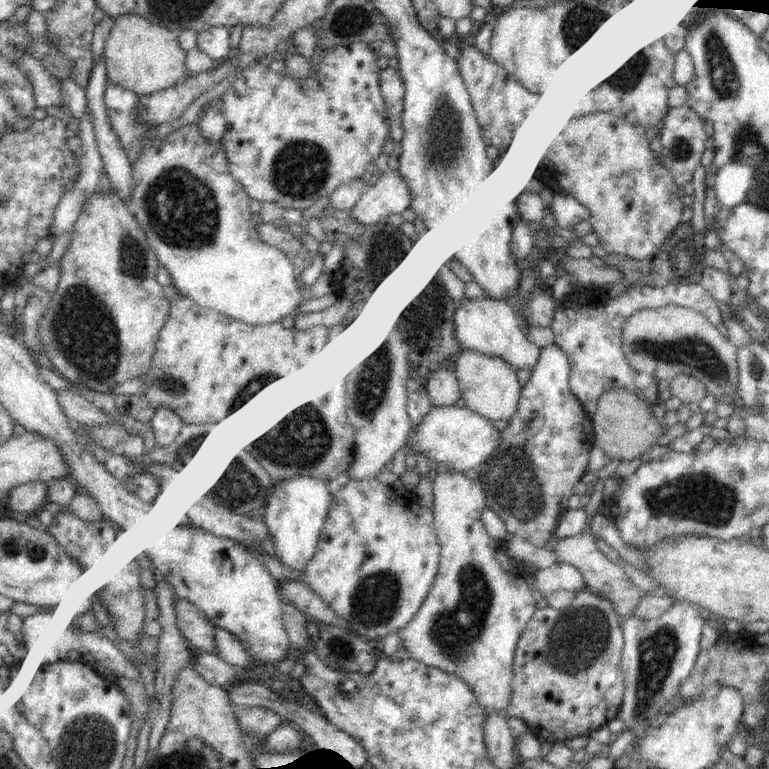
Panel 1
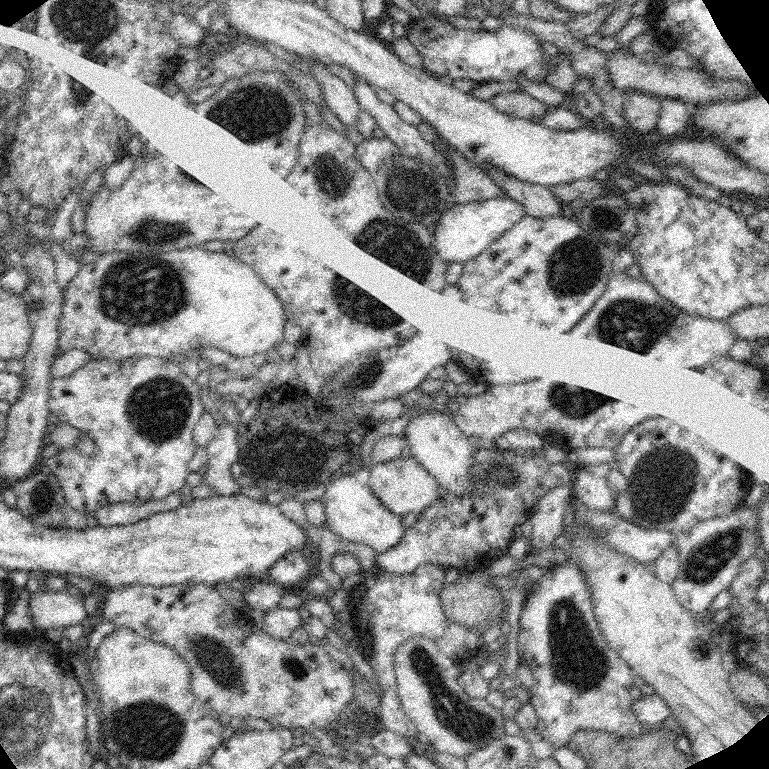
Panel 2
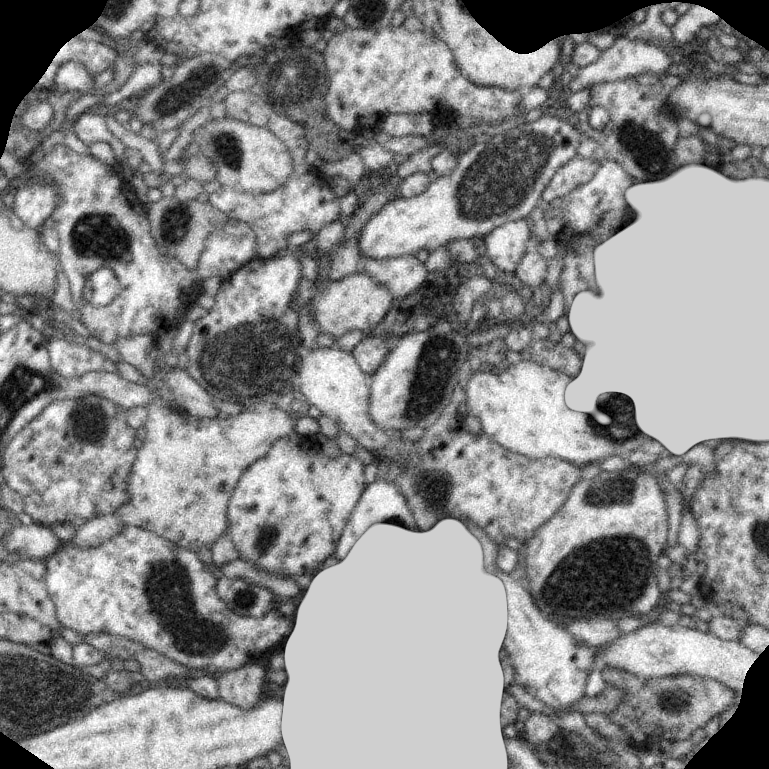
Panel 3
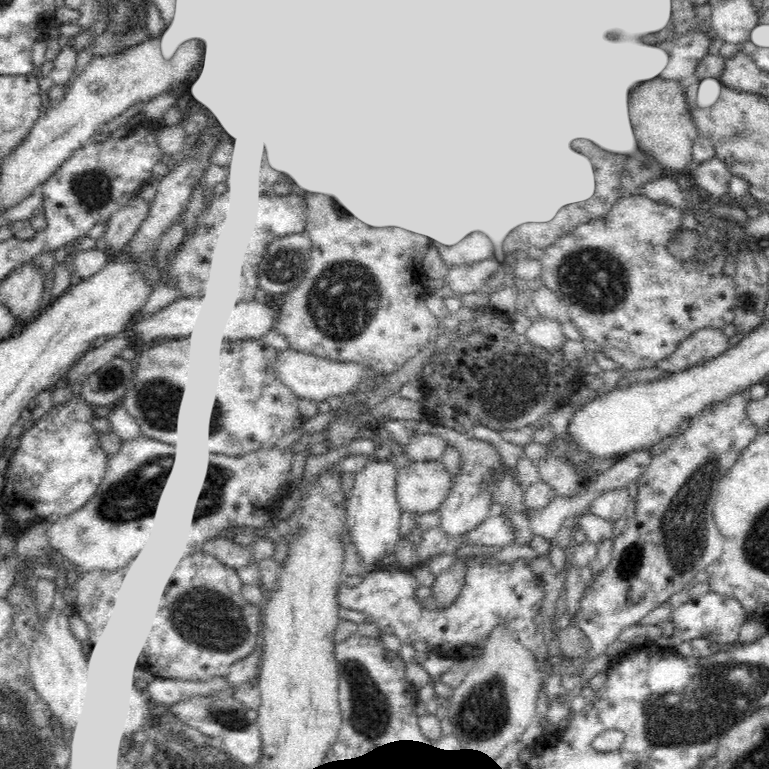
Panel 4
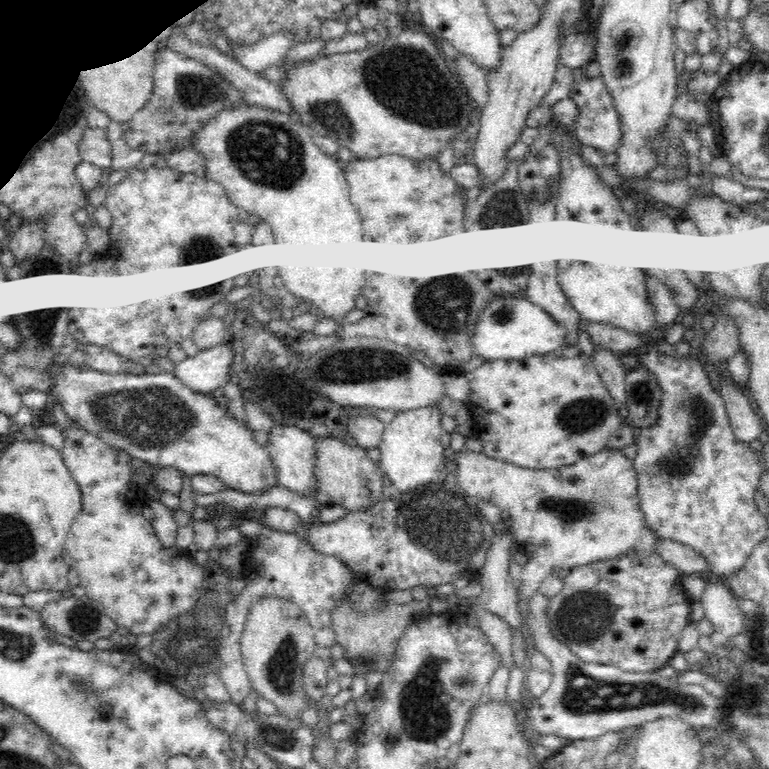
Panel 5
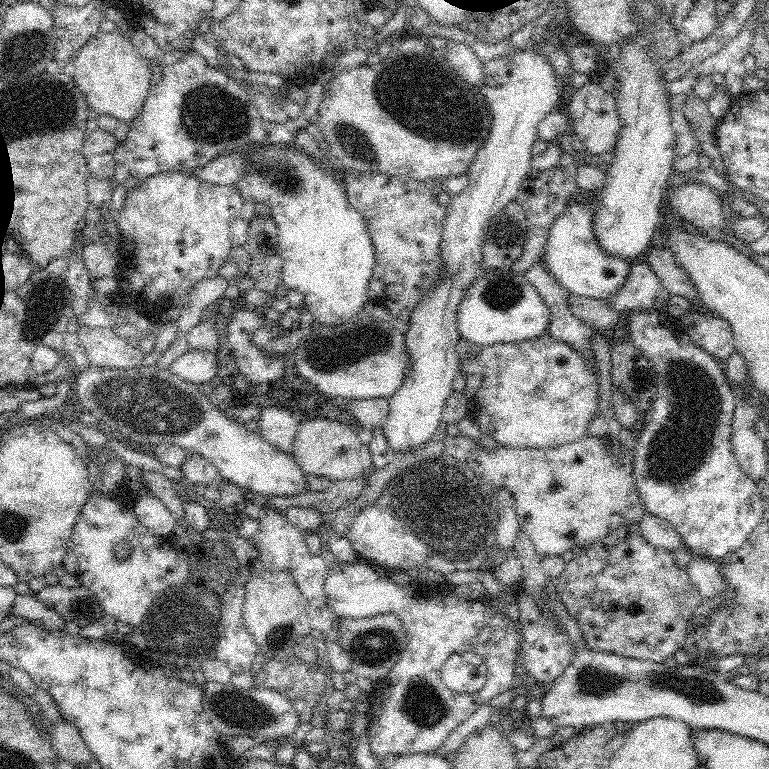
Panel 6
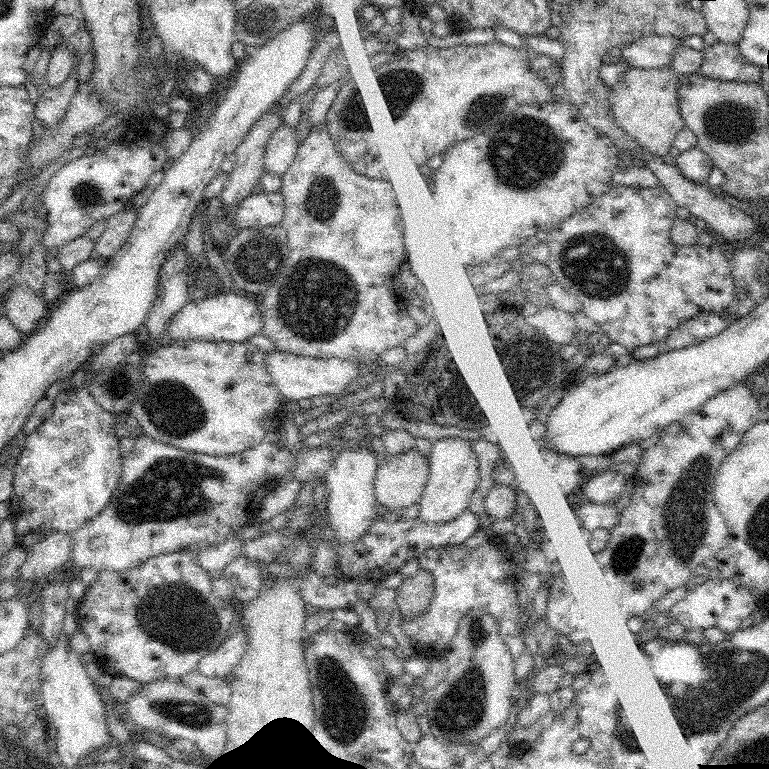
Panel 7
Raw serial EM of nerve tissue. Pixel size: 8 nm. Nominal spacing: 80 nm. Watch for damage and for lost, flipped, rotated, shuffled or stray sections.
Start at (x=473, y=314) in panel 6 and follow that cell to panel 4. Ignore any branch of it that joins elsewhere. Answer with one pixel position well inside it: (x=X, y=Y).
(x=248, y=320)

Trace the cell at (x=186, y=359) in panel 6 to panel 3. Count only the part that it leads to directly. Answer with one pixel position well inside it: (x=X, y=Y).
(x=505, y=246)

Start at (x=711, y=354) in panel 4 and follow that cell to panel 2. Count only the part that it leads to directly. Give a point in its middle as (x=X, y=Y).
(x=124, y=513)

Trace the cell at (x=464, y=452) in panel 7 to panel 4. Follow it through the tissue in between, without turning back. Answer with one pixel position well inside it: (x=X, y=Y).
(x=469, y=500)

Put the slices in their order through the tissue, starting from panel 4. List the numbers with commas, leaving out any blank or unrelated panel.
4, 7, 2, 1, 5, 3, 6

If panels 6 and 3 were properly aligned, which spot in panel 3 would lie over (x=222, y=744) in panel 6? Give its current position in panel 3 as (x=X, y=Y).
(x=180, y=47)

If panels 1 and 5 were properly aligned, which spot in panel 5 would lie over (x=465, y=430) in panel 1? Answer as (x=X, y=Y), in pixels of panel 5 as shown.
(x=401, y=466)

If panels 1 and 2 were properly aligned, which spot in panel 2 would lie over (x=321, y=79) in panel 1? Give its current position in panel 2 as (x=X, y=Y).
(x=88, y=454)

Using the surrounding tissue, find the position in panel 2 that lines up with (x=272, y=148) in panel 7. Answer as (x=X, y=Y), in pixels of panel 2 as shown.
(x=348, y=104)

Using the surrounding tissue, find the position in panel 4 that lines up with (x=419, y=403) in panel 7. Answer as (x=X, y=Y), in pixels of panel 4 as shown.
(x=446, y=403)

